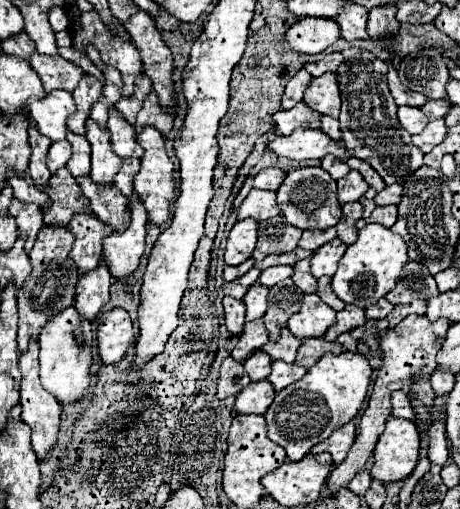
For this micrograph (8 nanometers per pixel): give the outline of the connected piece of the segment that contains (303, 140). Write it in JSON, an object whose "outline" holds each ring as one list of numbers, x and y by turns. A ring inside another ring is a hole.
{"outline":[[298,129,288,137,278,135,272,143,268,143,268,149,272,149,280,157,286,157,292,161,322,159,328,153,336,155,344,163,350,159,344,147,334,143,330,137,326,137,318,129]]}

